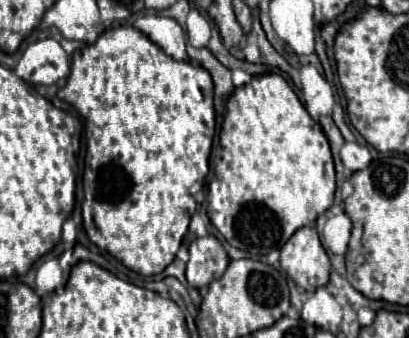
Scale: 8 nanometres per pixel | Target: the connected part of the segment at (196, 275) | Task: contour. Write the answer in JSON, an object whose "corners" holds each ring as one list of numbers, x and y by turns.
{"corners":[[214,235,198,237,190,245,190,261,186,265,186,279,190,287,202,289,210,281,220,279,230,259,222,243]]}

